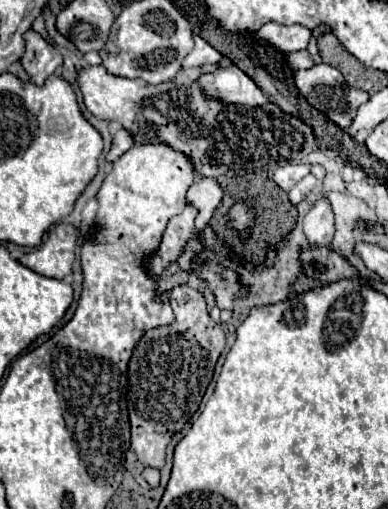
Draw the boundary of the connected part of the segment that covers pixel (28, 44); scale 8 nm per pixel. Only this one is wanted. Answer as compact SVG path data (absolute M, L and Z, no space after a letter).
M29 29L23 35L23 39L25 39L25 53L21 57L21 65L29 73L29 77L35 85L43 85L45 79L51 73L55 73L55 69L61 67L63 57L59 55L59 51L53 45L49 45L33 29Z

